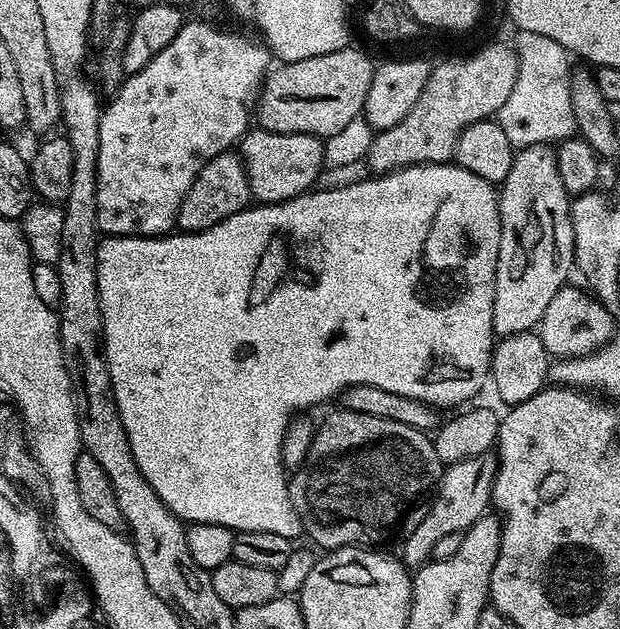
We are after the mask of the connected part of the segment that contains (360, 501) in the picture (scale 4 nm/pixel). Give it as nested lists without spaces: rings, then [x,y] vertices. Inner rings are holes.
[[[346,410],[331,412],[324,424],[315,429],[313,446],[307,461],[290,473],[287,481],[289,498],[297,510],[306,535],[311,535],[323,550],[352,546],[387,546],[394,536],[406,538],[425,518],[444,465],[439,463],[434,439],[418,432],[405,422],[389,422],[389,418],[373,418]]]

